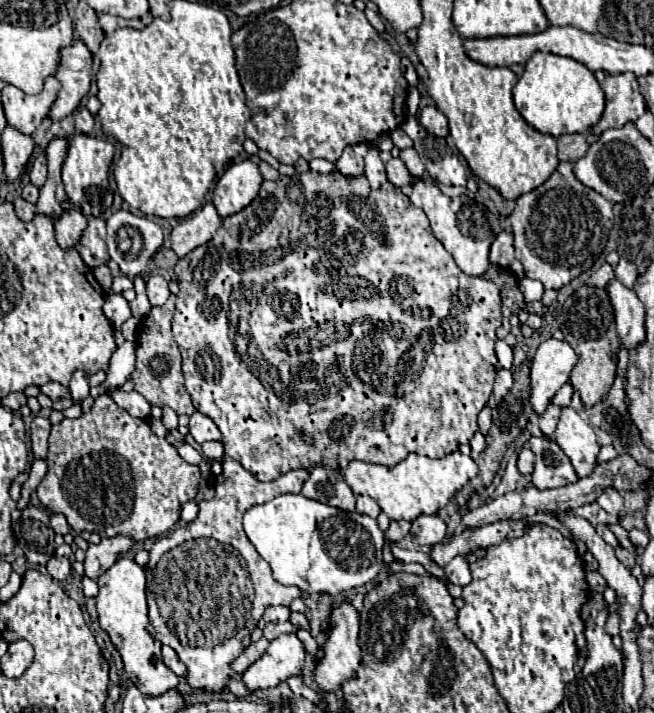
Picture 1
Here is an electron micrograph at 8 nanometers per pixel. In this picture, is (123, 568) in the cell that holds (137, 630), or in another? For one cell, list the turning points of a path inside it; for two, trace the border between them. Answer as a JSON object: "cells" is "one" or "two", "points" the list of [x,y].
{"cells":"one","points":[[133,607]]}

